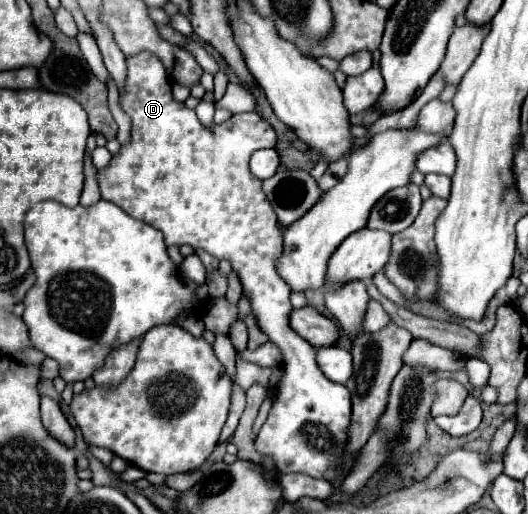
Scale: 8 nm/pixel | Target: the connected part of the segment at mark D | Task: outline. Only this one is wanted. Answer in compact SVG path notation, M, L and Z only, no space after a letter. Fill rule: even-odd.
M138 53L134 57L128 57L126 61L126 95L120 97L120 105L132 119L132 141L130 145L122 147L116 157L112 157L106 169L98 171L102 199L120 205L120 209L124 209L134 219L140 219L162 231L164 243L168 247L180 247L188 243L194 249L206 249L210 255L218 259L228 259L232 263L232 269L238 273L244 285L244 293L252 299L252 309L256 313L260 329L284 353L284 375L276 385L276 397L268 419L262 425L260 435L256 437L256 449L262 455L270 455L280 473L306 473L310 477L326 481L348 475L354 467L356 455L348 455L342 465L340 459L344 459L346 425L350 425L350 393L344 385L330 383L324 377L324 373L316 365L316 349L290 327L290 287L286 285L286 281L282 281L276 267L282 255L282 229L262 191L262 183L252 177L248 169L248 159L256 149L276 147L276 131L254 111L232 115L222 125L206 129L200 125L192 109L186 109L184 103L174 101L166 69L158 57L154 57L152 53Z

